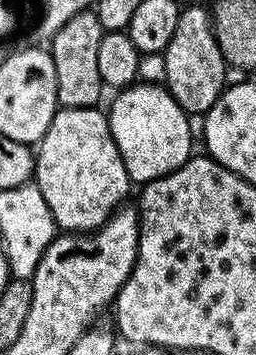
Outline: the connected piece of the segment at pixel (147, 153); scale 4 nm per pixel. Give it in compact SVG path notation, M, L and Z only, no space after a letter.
M137 82L129 87L119 89L115 93L112 105L106 108L110 134L122 154L122 162L126 166L126 174L133 185L143 186L178 170L193 155L194 139L188 125L189 113L178 106L176 99L168 93L167 87L159 83Z

